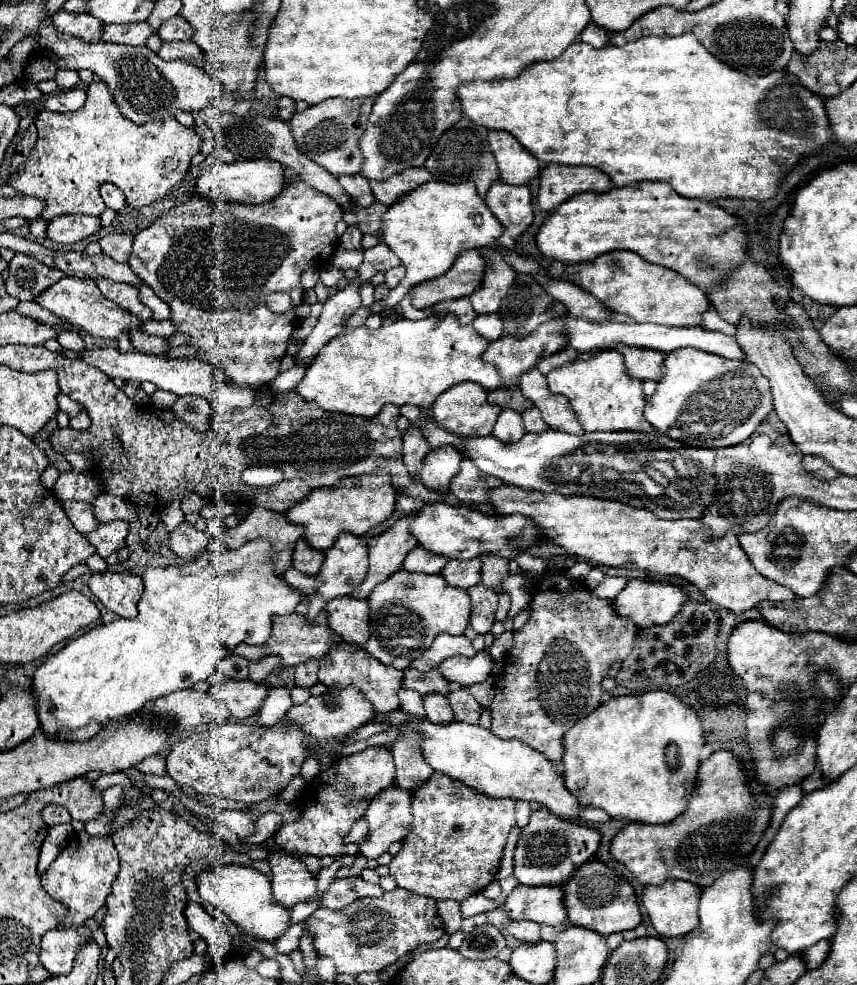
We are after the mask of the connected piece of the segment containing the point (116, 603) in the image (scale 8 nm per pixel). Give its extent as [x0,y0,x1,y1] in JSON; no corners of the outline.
[90,572,144,618]

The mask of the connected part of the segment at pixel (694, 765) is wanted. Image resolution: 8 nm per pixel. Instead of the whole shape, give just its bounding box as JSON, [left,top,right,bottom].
[564,690,704,824]

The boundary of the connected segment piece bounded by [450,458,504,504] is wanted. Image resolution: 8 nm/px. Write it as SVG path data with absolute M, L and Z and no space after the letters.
M470 458L462 460L460 472L454 476L454 482L450 486L450 492L460 500L460 502L474 502L474 504L490 504L488 492L502 486L494 476L482 474Z

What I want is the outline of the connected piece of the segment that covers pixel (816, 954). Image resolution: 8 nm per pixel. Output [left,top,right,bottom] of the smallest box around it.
[800,940,828,968]

